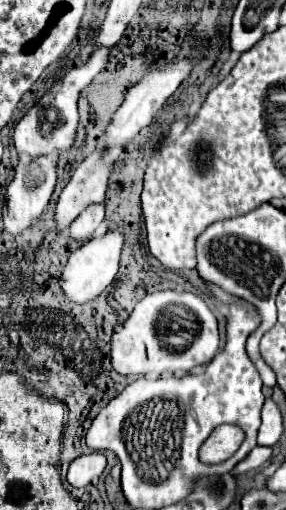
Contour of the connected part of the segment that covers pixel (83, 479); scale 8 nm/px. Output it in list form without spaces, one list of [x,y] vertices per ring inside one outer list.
[[[100,452],[76,458],[68,468],[68,482],[74,488],[94,484],[106,468],[106,456]]]

